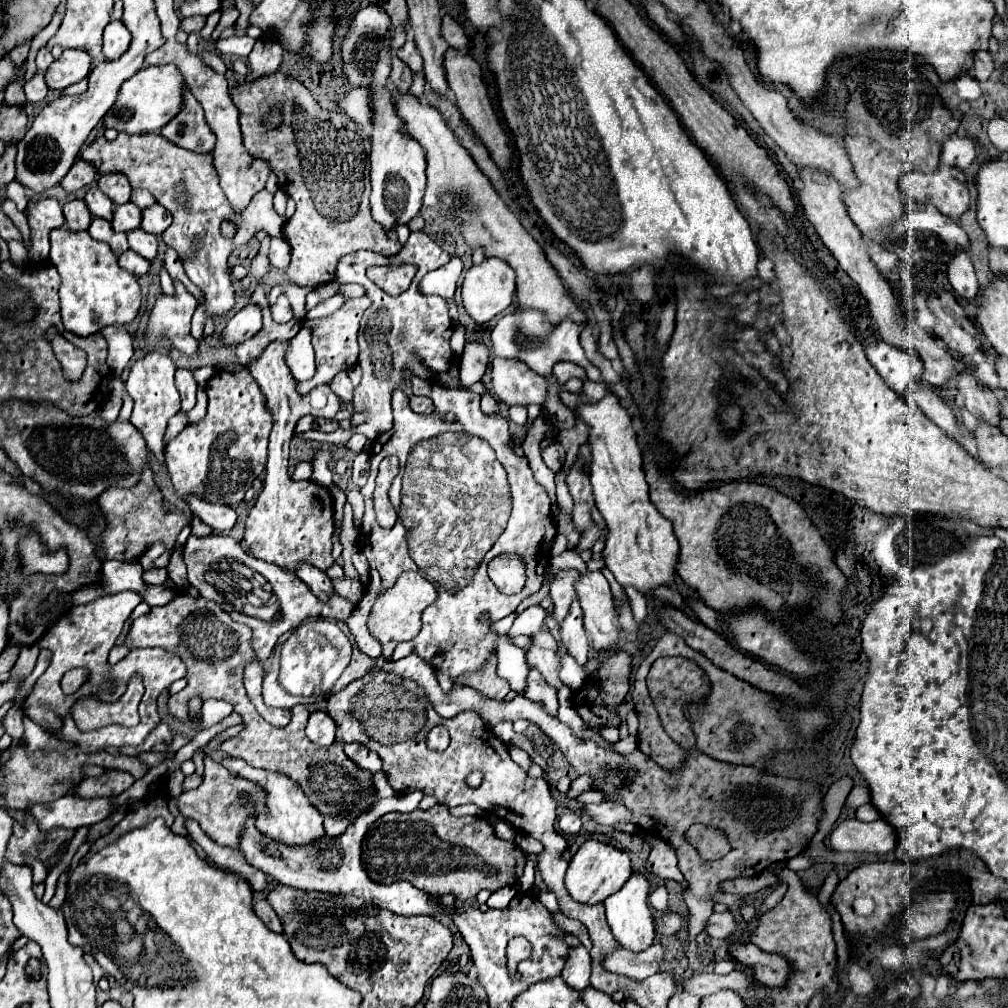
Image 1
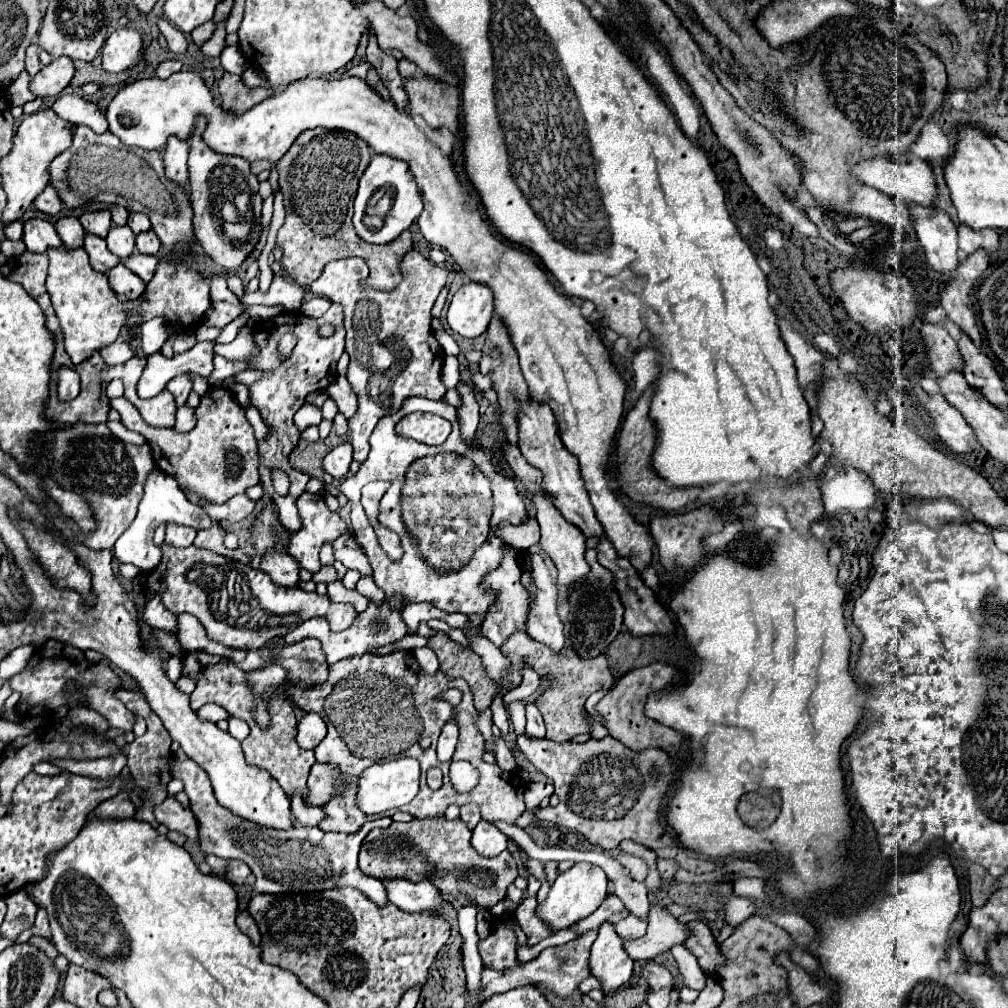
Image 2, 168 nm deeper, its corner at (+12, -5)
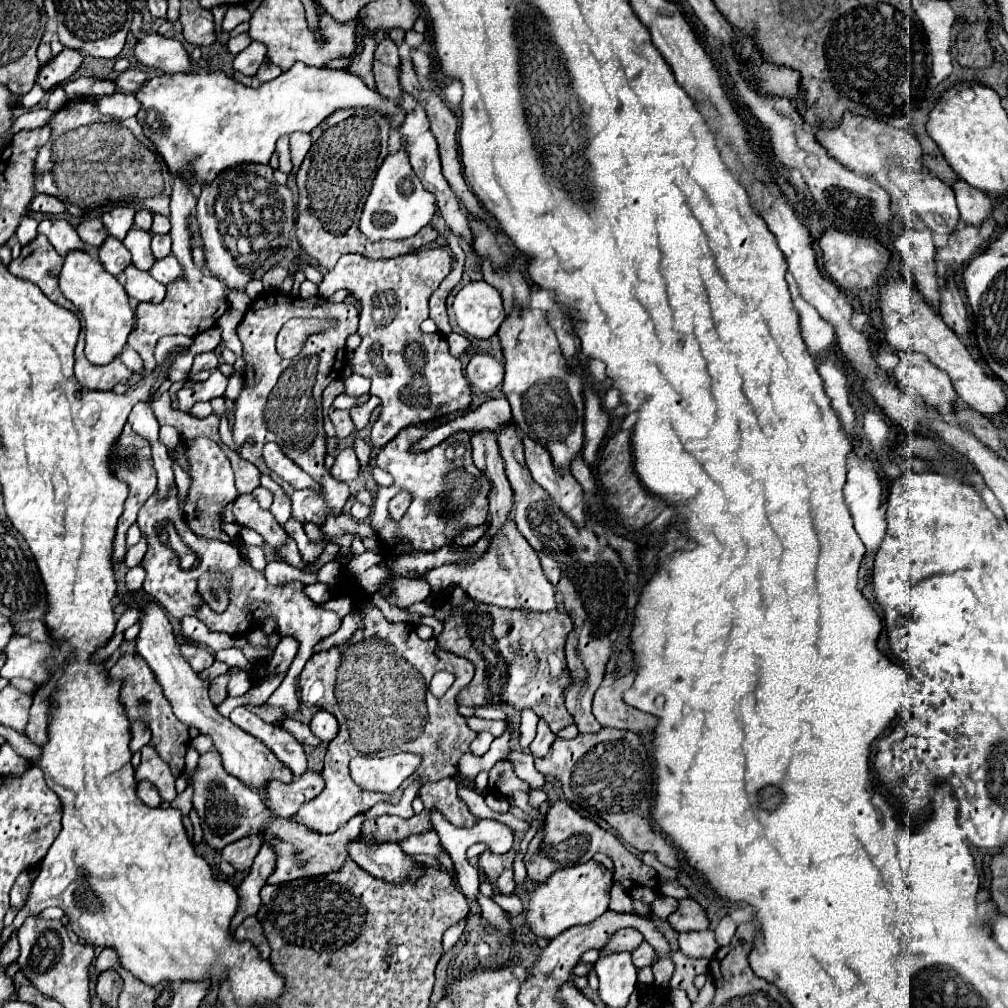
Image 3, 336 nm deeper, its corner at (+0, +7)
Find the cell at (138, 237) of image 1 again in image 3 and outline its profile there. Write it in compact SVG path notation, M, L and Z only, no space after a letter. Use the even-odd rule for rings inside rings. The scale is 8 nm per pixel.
M170 254L164 260L156 260L150 274L162 284L170 284L172 280L178 280L182 276L182 268L180 268L180 262L176 260L176 256Z

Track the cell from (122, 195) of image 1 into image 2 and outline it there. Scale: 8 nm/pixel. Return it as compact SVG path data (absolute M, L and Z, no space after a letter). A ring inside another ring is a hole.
M110 204L108 210L110 210L110 214L112 214L112 222L114 222L114 224L126 224L128 210L126 210L124 206L120 206L120 204Z

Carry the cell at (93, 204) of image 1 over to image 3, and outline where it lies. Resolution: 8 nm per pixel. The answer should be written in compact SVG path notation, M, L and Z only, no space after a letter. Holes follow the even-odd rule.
M122 206L122 208L114 208L112 212L106 212L102 216L102 222L104 222L110 236L114 236L118 240L124 240L124 236L128 234L128 230L134 224L134 214L136 214L134 208Z

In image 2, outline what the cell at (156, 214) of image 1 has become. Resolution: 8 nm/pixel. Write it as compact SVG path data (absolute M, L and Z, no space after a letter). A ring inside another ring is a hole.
M152 228L148 232L140 232L136 236L136 250L144 252L144 254L158 254L160 252L160 240L156 236L156 232L152 232Z

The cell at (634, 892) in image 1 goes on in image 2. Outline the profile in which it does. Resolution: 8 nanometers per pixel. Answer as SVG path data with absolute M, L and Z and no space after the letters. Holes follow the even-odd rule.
M604 922L598 938L590 950L590 970L602 982L602 992L610 994L628 982L632 976L634 960L624 952L624 938L614 928L616 924Z

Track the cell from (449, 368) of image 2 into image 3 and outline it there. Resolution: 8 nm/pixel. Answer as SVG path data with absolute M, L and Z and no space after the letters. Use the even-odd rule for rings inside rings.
M476 354L468 368L466 368L466 376L470 380L470 384L474 384L478 390L482 392L490 392L492 388L496 388L504 376L504 368L502 364L488 356L488 354Z

